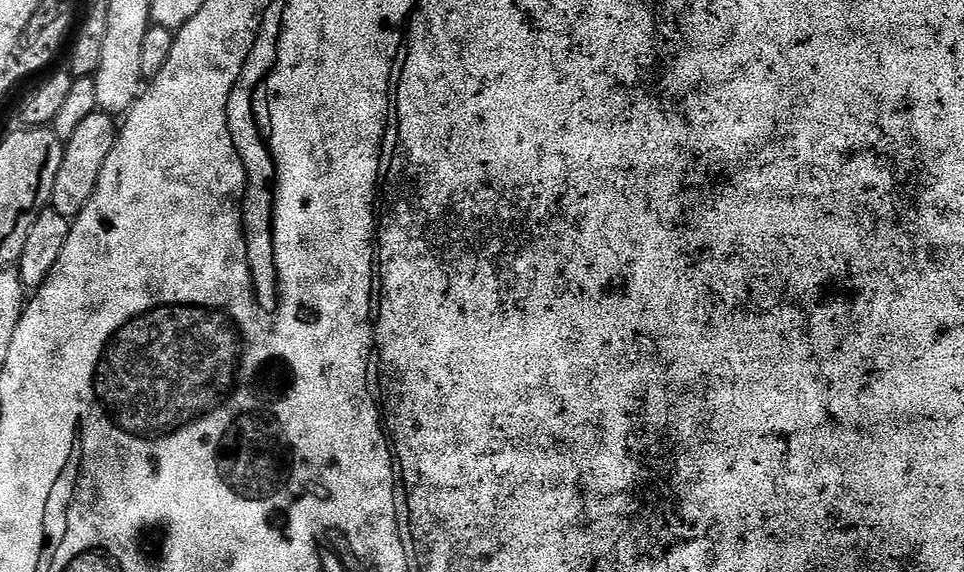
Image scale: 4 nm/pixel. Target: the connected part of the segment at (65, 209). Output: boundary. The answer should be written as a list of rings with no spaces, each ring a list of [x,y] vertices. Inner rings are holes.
[[[97,111],[90,114],[90,118],[74,130],[64,146],[62,166],[58,170],[58,178],[54,182],[54,194],[50,207],[58,214],[75,218],[90,202],[94,190],[98,186],[98,174],[102,174],[102,166],[110,154],[110,150],[116,145],[118,124],[109,113]]]

